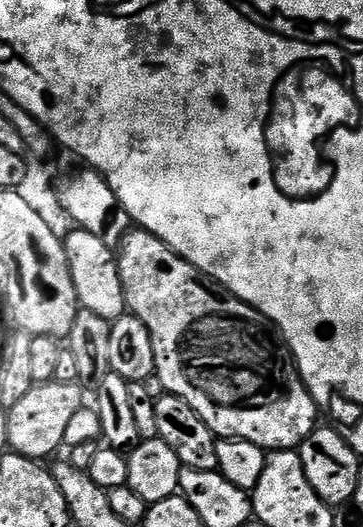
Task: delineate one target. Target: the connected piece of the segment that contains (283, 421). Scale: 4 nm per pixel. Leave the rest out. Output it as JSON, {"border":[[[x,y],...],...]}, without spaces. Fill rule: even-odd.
{"border":[[[133,229],[124,237],[124,242],[118,248],[118,258],[120,260],[120,276],[122,277],[122,289],[128,302],[127,310],[146,325],[150,333],[150,341],[154,345],[154,365],[156,366],[156,375],[162,379],[162,385],[165,392],[174,397],[182,397],[202,421],[220,439],[245,439],[254,445],[263,447],[265,452],[290,451],[299,448],[306,437],[316,430],[318,426],[318,408],[315,401],[312,400],[312,394],[306,389],[306,385],[300,376],[300,370],[296,368],[296,362],[292,360],[292,352],[289,351],[287,343],[283,338],[278,337],[271,323],[264,318],[261,311],[256,311],[248,303],[243,303],[237,295],[231,295],[225,287],[212,282],[207,275],[203,275],[194,265],[190,265],[178,253],[174,253],[161,239],[154,237],[149,231],[143,229]]]}

